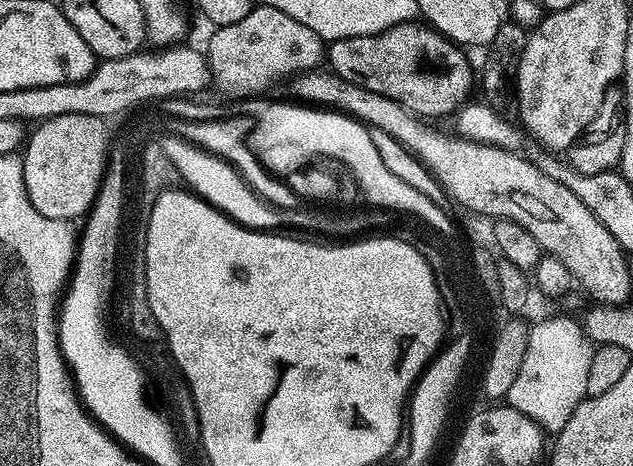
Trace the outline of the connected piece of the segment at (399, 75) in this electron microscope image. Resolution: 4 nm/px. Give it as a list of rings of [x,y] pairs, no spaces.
[[[402,22],[376,36],[351,36],[333,40],[326,48],[327,67],[342,78],[346,78],[346,82],[354,82],[354,86],[362,86],[362,90],[370,90],[374,94],[382,94],[398,102],[409,114],[419,114],[421,117],[430,118],[426,116],[455,113],[469,99],[468,91],[474,88],[472,68],[464,57],[465,49],[452,43],[447,37],[441,36],[431,27],[419,28],[418,25],[419,23],[416,22]]]

